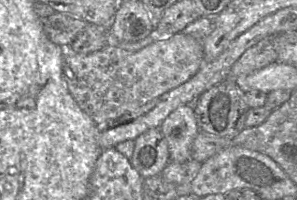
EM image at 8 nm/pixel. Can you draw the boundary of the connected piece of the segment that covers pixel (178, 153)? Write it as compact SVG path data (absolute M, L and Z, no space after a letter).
M193 105L175 109L159 128L168 144L170 159L180 164L189 161L192 143L200 132Z

